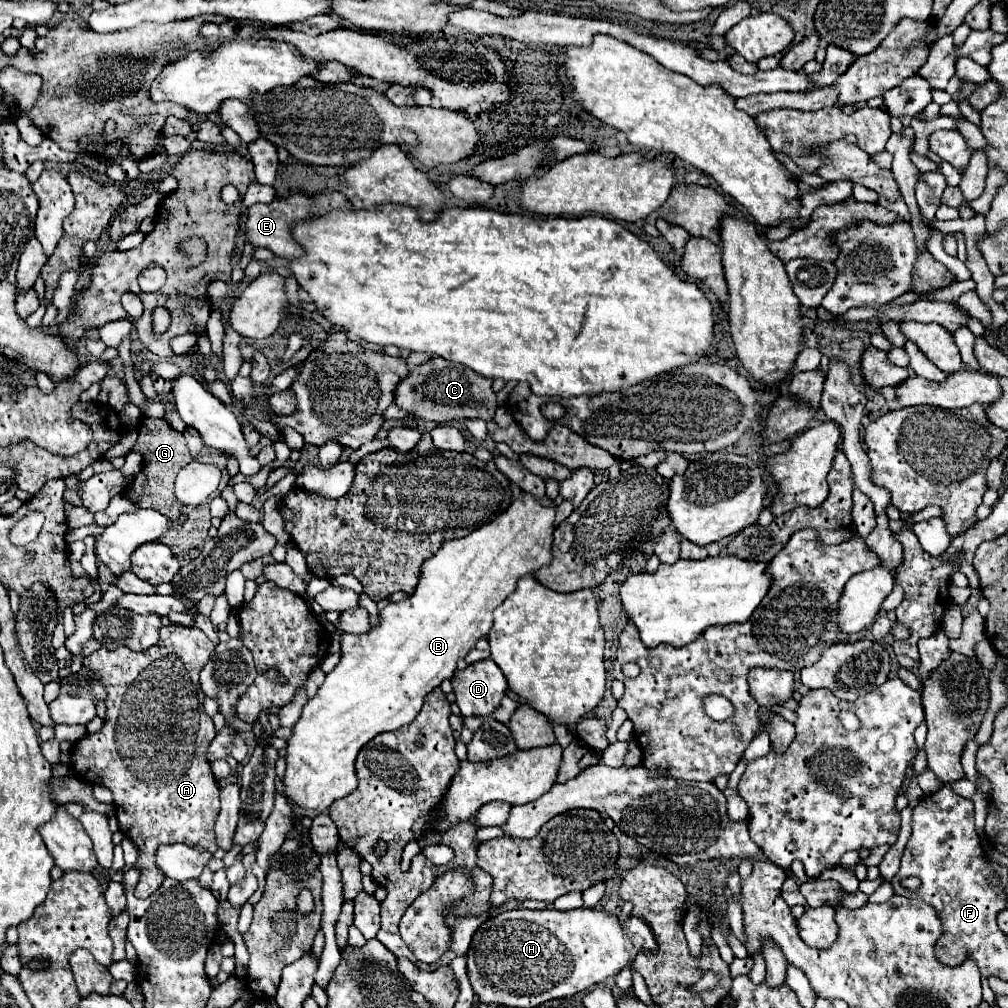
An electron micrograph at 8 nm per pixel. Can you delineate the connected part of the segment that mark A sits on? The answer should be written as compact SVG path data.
M168 625L160 629L160 639L146 651L134 653L128 647L114 651L98 649L84 657L84 667L96 673L106 689L106 719L98 733L80 737L70 749L72 773L80 781L92 785L104 785L114 795L116 819L120 831L138 847L138 861L134 867L140 871L140 879L134 895L138 899L150 897L164 881L162 869L156 865L156 849L160 845L184 843L202 845L208 853L216 853L218 845L214 839L214 823L220 811L220 787L214 783L210 761L206 759L208 745L216 737L212 719L204 711L204 691L200 689L198 675L208 663L214 651L214 643L196 627Z

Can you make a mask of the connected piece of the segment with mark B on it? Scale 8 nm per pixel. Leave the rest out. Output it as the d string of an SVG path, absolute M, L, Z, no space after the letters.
M522 493L522 499L514 501L506 513L500 513L492 523L474 529L458 541L446 541L442 549L424 563L416 591L398 603L388 603L380 611L380 625L368 633L350 635L338 631L322 615L320 605L315 601L310 603L312 612L327 630L340 634L342 659L326 675L318 693L304 705L300 719L292 727L292 735L286 741L284 795L294 805L324 813L336 799L342 799L356 789L358 779L354 775L354 759L358 751L378 733L396 731L398 727L412 723L422 709L424 697L444 679L450 679L456 671L456 661L466 657L470 647L488 635L492 627L492 611L514 591L516 581L550 563L554 515L556 507L540 507L538 499Z

